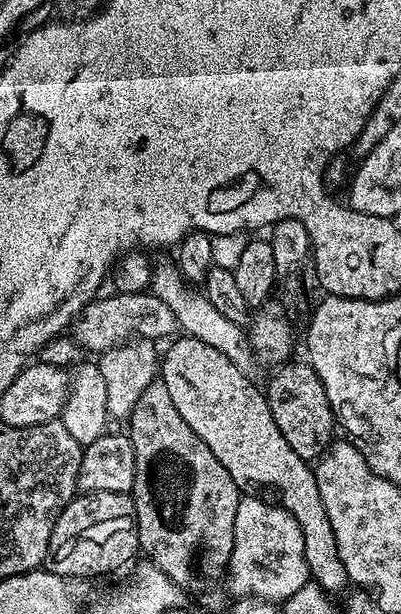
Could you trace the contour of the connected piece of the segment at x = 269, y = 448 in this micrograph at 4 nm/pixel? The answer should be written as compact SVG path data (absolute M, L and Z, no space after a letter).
M174 337L168 343L169 351L166 354L164 351L159 362L160 381L167 384L167 392L171 392L175 408L179 408L183 420L191 424L191 430L199 436L199 440L203 440L203 444L207 444L207 448L215 452L219 464L223 464L223 468L231 472L231 480L235 480L239 488L262 486L265 490L277 490L278 496L281 497L278 498L279 504L295 516L303 532L310 579L322 590L337 596L344 586L350 585L350 580L347 568L339 556L339 544L335 544L335 528L331 528L331 520L327 520L327 508L323 508L323 500L319 496L319 488L313 475L314 467L298 456L291 444L287 444L283 432L279 432L279 424L275 424L275 416L271 416L266 391L262 387L260 390L249 379L250 375L246 371L240 370L223 352L219 352L219 348L213 348L211 344L205 344L198 338L180 337Z

